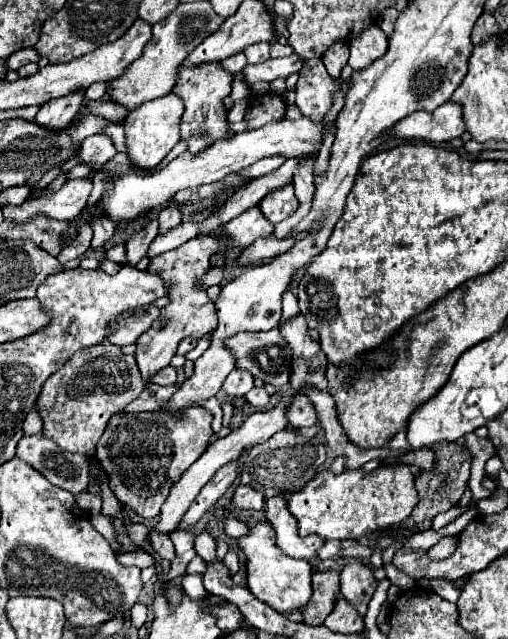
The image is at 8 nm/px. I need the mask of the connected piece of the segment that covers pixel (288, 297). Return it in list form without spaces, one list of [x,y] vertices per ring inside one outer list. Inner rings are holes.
[[[291,291],[283,293],[283,317],[279,321],[279,327],[283,327],[289,319],[299,315],[299,307],[297,307],[297,297]]]

